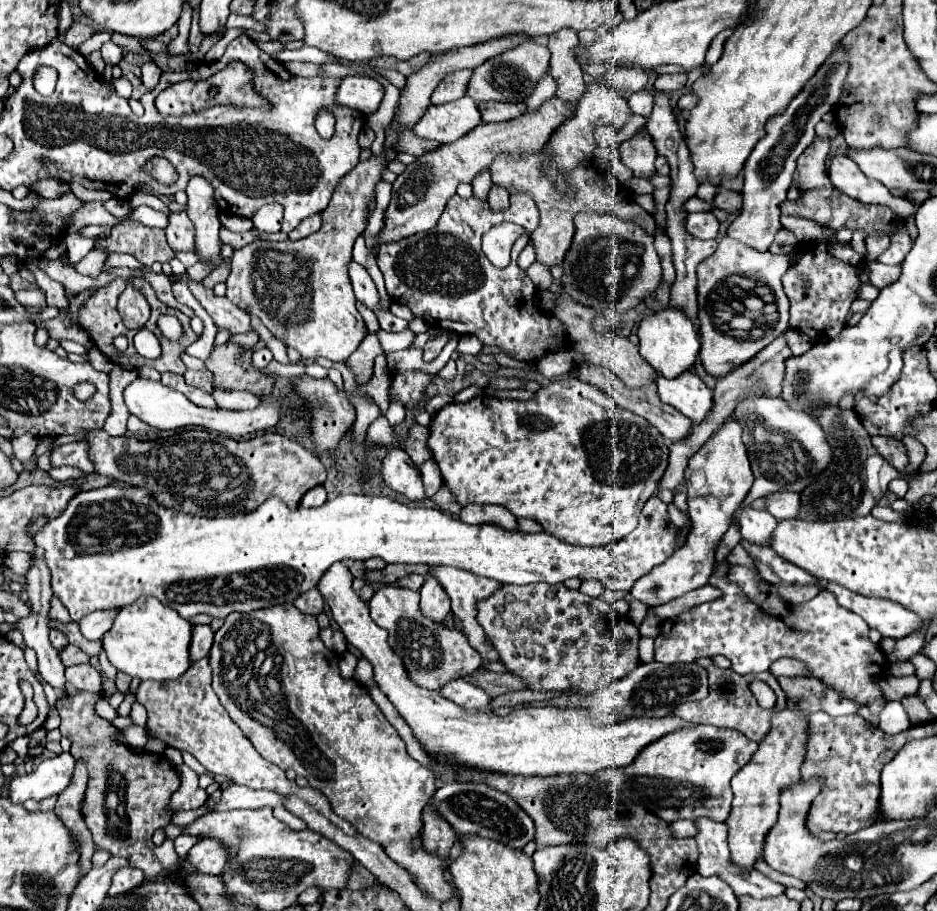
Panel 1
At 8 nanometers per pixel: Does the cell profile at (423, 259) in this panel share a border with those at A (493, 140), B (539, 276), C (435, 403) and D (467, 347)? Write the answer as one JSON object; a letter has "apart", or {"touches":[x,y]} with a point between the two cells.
{"A":{"touches":[420,231]},"B":{"touches":[531,281]},"C":"apart","D":{"touches":[474,336]}}

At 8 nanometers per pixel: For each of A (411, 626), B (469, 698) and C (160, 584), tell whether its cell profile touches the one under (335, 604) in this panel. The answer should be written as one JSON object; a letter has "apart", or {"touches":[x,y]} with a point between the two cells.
{"A":{"touches":[395,653]},"B":{"touches":[457,704]},"C":{"touches":[325,571]}}

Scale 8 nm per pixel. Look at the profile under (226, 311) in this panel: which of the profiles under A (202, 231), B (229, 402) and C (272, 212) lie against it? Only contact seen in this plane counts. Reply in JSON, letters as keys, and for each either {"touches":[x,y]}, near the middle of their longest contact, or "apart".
{"A":"apart","B":"apart","C":"apart"}

